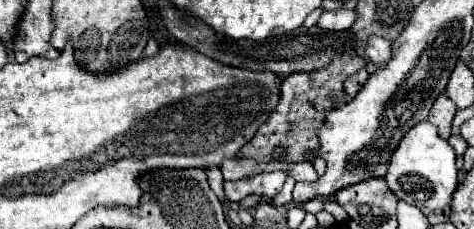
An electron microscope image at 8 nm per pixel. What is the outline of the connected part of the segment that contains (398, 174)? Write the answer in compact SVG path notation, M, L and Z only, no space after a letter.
M430 122L416 124L392 154L386 174L388 188L404 202L418 208L444 208L450 204L458 186L458 168L454 148L438 136L438 128Z

